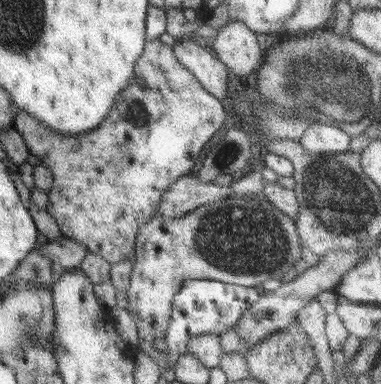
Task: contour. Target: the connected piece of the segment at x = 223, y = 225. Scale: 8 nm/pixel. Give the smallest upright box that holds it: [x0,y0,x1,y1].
[126,194,302,344]

